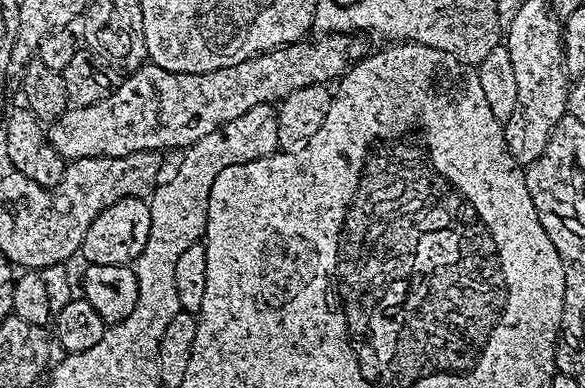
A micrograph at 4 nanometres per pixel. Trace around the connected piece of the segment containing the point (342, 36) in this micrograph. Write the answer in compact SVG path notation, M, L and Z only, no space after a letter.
M334 32L319 38L321 40L301 38L283 48L273 48L261 56L238 62L238 66L226 66L222 70L209 72L176 72L163 63L141 63L137 67L141 68L133 76L124 79L114 94L110 94L110 98L102 98L102 102L93 104L72 106L63 112L55 121L56 140L69 152L69 157L78 160L91 156L131 156L133 152L156 152L160 148L188 149L228 120L238 118L252 109L259 109L267 100L280 100L283 96L288 98L300 88L311 84L328 84L343 77L355 61L363 60L366 55L359 35Z

